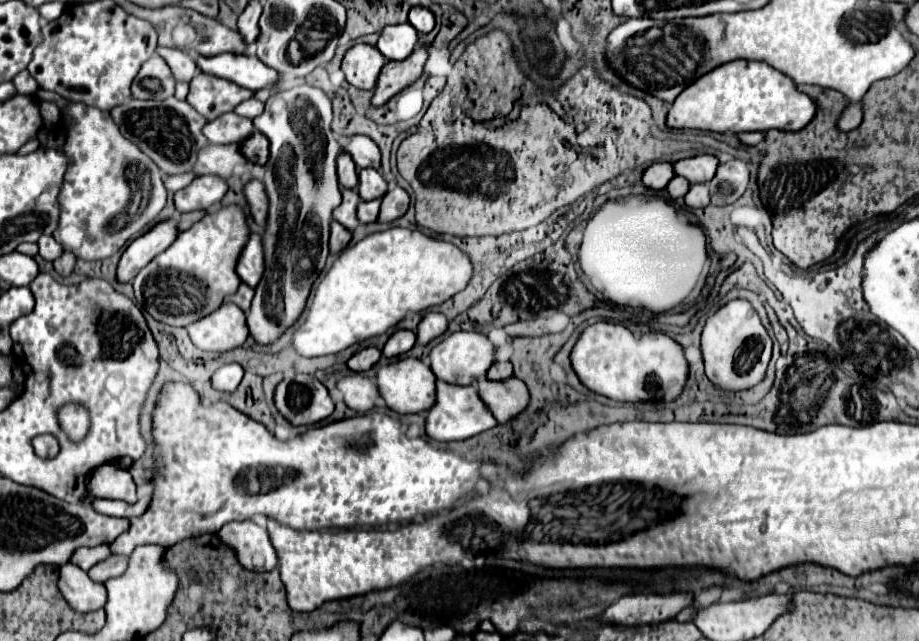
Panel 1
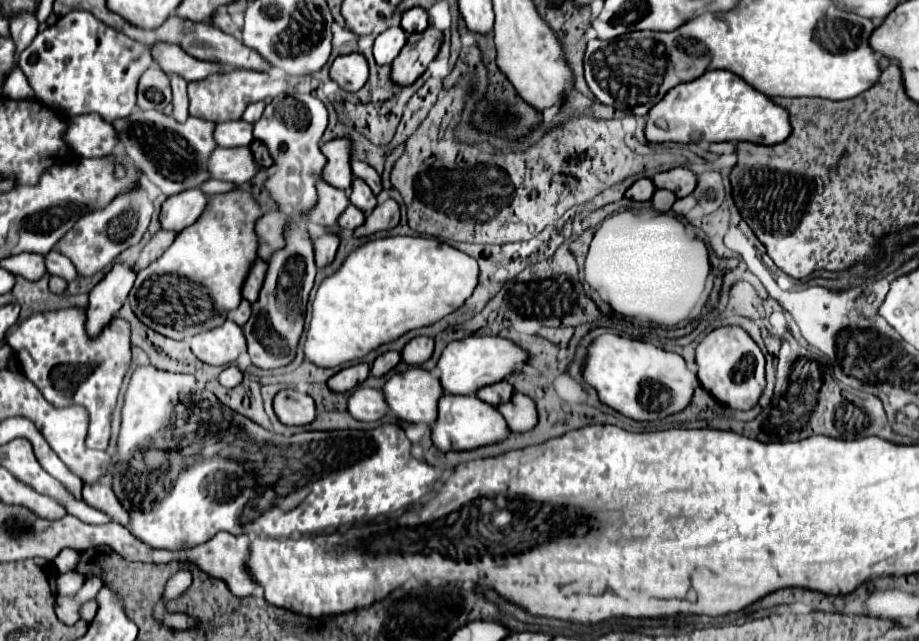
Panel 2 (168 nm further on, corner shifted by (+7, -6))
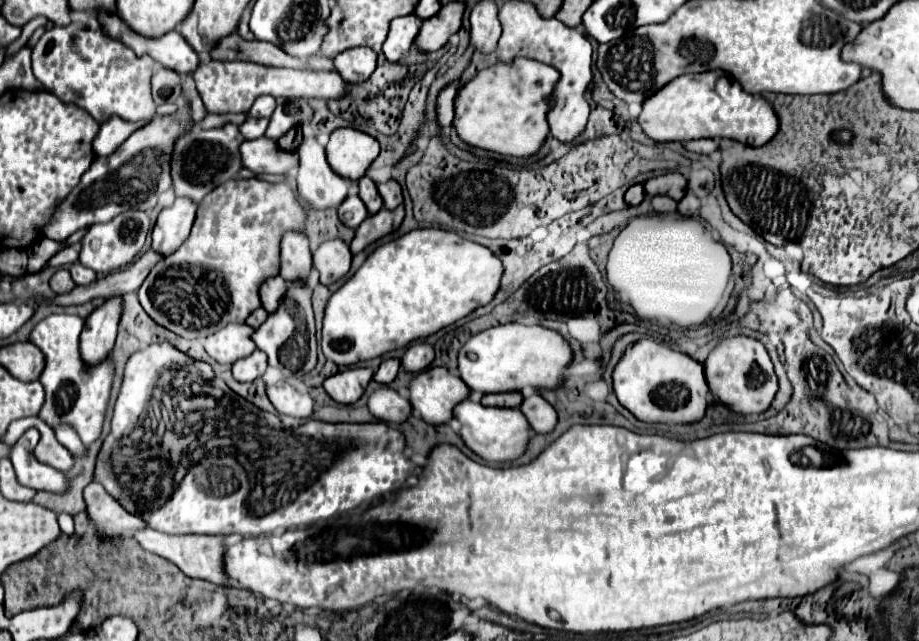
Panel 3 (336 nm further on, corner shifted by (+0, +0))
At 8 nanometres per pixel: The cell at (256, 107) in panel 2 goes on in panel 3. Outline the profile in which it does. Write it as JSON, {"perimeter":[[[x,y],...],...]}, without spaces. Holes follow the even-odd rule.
{"perimeter":[[[261,96],[251,106],[249,114],[255,118],[269,118],[273,114],[273,110],[275,110],[275,98],[273,96]]]}

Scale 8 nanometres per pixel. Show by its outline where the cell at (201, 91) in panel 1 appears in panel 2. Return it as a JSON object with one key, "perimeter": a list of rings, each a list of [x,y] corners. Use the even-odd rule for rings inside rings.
{"perimeter":[[[230,70],[222,74],[214,74],[214,78],[204,78],[196,82],[188,82],[190,96],[190,116],[204,118],[210,122],[228,122],[242,118],[248,104],[254,104],[264,98],[274,98],[288,90],[288,82],[284,78],[272,78],[266,72],[254,70]]]}

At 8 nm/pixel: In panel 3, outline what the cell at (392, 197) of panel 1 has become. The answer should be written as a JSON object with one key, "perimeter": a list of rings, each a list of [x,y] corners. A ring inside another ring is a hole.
{"perimeter":[[[399,204],[395,210],[389,210],[389,208],[381,208],[377,214],[373,216],[367,216],[361,226],[357,228],[357,234],[351,242],[351,252],[357,254],[359,250],[363,250],[365,246],[369,246],[371,242],[379,240],[381,236],[397,230],[403,222],[403,216],[405,216],[405,208],[403,204]]]}

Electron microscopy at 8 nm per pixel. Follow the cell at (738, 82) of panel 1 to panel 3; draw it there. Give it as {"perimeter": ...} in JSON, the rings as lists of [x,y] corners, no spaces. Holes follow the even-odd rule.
{"perimeter":[[[709,70],[703,74],[685,74],[677,80],[671,80],[661,92],[657,92],[657,96],[651,96],[649,100],[645,100],[643,112],[639,114],[639,124],[641,124],[643,132],[655,142],[733,138],[733,140],[741,140],[743,144],[749,144],[749,146],[761,146],[761,144],[767,144],[779,130],[777,112],[763,96],[753,96],[753,94],[745,92],[741,88],[741,84],[737,84],[737,80],[733,80],[731,76],[717,72],[717,70]]]}

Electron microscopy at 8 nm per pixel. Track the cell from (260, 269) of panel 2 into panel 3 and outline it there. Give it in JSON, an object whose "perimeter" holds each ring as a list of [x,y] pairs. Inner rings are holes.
{"perimeter":[[[271,276],[267,278],[261,288],[259,288],[259,296],[263,302],[263,308],[267,312],[273,312],[281,300],[281,292],[285,292],[285,280],[281,276]]]}

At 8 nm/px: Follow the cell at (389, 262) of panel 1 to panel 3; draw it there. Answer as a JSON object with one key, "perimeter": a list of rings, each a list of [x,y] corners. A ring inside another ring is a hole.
{"perimeter":[[[439,228],[411,230],[401,238],[377,246],[361,268],[337,292],[331,294],[323,318],[321,350],[327,360],[339,366],[349,366],[359,360],[377,358],[395,348],[405,348],[409,342],[427,338],[437,330],[461,320],[475,308],[489,304],[489,300],[493,300],[493,292],[497,292],[499,280],[501,262],[495,260],[489,248]]]}

